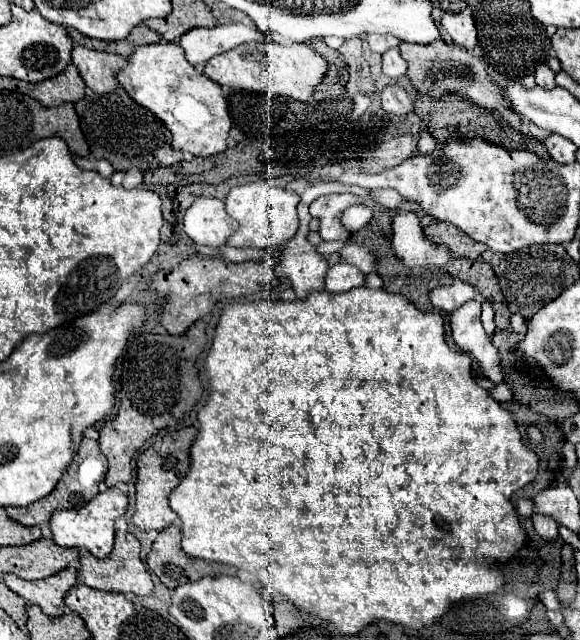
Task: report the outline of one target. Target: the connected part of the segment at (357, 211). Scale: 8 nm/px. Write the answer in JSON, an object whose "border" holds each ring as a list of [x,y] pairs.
{"border":[[[352,205],[352,207],[342,211],[340,223],[344,225],[344,229],[354,233],[354,231],[362,229],[370,221],[370,217],[372,217],[372,209],[364,207],[364,205]]]}

